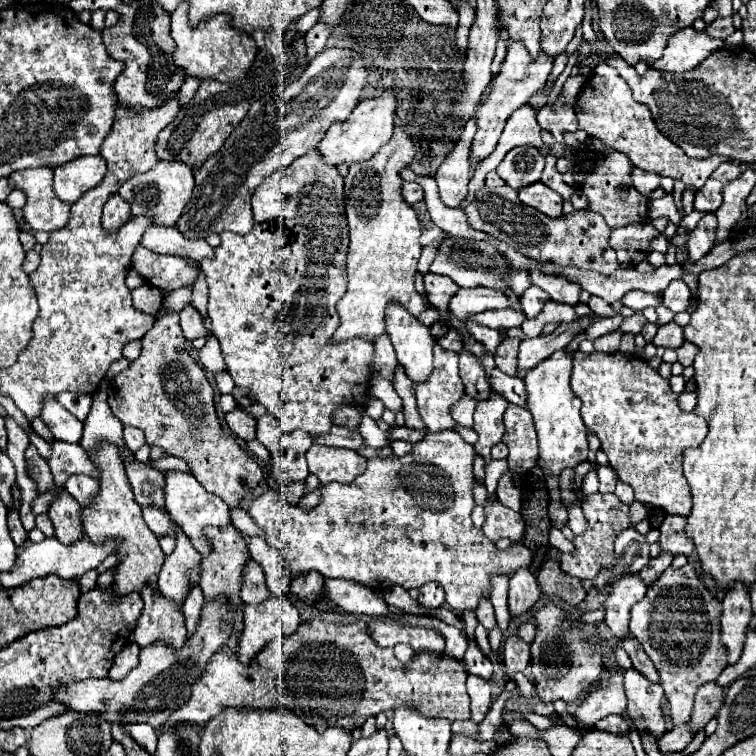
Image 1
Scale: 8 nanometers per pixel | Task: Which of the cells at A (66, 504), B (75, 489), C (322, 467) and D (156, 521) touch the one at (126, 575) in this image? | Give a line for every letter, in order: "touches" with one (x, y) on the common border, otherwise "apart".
A: touches (82, 520)
B: touches (95, 497)
C: apart
D: touches (147, 525)

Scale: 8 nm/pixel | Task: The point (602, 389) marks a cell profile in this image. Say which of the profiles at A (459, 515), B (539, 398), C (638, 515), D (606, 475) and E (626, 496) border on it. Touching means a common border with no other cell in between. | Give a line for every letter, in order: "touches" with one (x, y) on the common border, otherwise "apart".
A: apart
B: touches (576, 395)
C: touches (642, 503)
D: touches (615, 472)
E: touches (629, 485)

